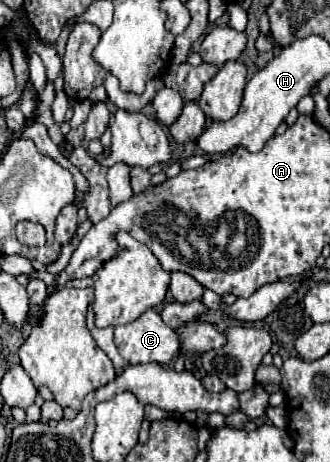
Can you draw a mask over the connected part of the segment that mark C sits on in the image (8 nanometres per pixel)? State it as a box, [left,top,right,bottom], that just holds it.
[115,308,179,364]

